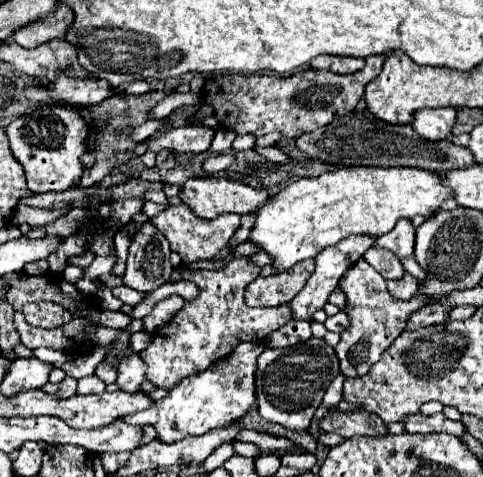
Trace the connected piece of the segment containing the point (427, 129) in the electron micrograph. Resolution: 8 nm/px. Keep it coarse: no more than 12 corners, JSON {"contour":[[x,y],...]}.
{"contour":[[423,108],[411,126],[437,142],[451,136],[455,108]]}

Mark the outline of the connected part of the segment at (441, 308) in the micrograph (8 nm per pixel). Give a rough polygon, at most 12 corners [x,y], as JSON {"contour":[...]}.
{"contour":[[431,304],[409,316],[405,330],[445,322],[447,304]]}

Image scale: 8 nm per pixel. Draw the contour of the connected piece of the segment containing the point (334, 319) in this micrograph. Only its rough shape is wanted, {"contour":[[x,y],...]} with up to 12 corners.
{"contour":[[345,310],[325,320],[327,330],[341,334],[351,318]]}

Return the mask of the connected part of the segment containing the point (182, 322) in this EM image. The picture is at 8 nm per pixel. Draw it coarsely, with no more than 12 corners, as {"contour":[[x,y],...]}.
{"contour":[[245,258],[173,270],[199,296],[143,350],[147,380],[171,390],[241,342],[263,342],[287,306],[249,308]]}

